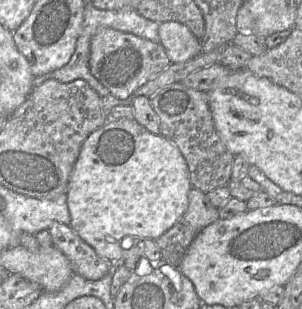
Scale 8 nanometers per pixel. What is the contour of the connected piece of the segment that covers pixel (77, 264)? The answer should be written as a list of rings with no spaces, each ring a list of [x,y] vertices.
[[[54,222],[48,230],[53,245],[71,262],[74,274],[96,281],[113,270],[113,264],[100,257],[70,225]]]

